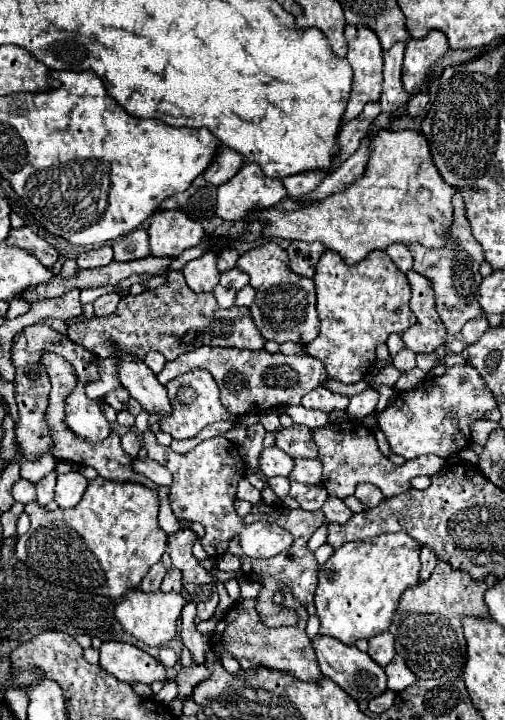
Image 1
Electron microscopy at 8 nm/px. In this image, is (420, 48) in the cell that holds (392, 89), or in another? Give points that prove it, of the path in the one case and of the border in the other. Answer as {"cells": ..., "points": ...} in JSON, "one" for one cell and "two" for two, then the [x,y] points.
{"cells":"two","points":[[406,44],[406,49],[404,52],[404,61],[402,66],[402,84],[405,88],[405,91],[412,96]]}

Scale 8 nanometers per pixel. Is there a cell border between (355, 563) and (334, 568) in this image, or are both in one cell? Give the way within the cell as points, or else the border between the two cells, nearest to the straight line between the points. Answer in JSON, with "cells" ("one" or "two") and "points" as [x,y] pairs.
{"cells":"one","points":[[344,560]]}

